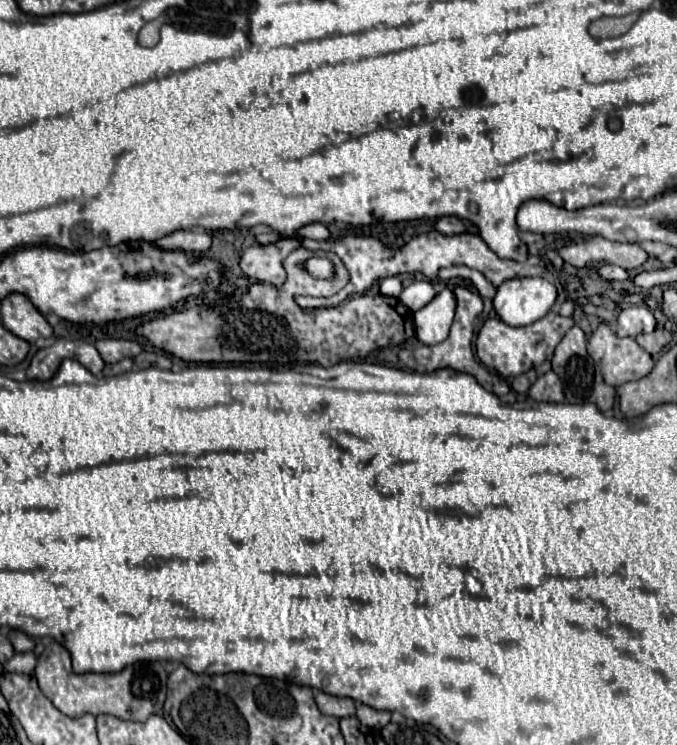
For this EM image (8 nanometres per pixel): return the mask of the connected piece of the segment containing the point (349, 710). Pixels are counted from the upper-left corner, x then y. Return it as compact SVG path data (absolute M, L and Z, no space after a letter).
M315 691L315 703L321 709L321 713L325 713L325 715L333 715L339 719L355 715L355 701L353 699L343 699L343 697Z

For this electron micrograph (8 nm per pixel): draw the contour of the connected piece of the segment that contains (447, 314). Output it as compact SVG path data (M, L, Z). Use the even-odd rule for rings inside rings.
M449 288L443 289L429 305L419 309L413 317L415 337L425 345L437 345L447 339L455 315L455 297Z

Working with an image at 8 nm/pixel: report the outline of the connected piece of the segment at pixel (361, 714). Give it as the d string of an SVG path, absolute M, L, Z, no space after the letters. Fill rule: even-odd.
M357 703L357 719L367 727L383 729L389 723L391 713L389 711L377 711L377 709L371 709L371 707L363 705L363 703Z

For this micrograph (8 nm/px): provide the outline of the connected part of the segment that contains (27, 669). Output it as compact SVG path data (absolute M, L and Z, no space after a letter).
M15 653L13 659L5 663L5 671L9 671L9 673L33 673L35 663L37 663L37 659L33 653Z

